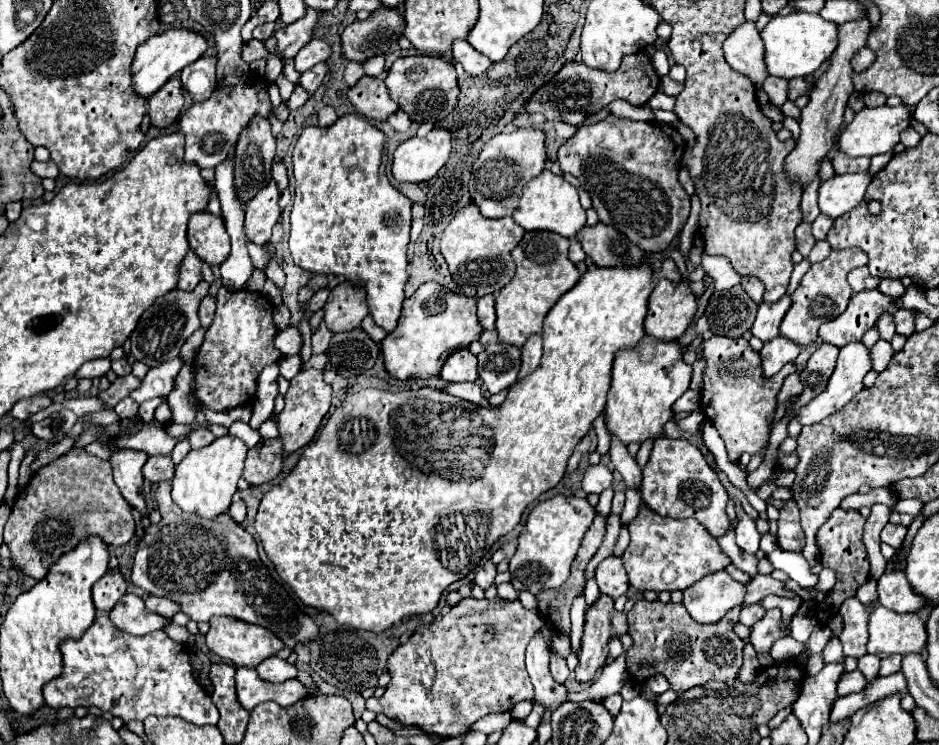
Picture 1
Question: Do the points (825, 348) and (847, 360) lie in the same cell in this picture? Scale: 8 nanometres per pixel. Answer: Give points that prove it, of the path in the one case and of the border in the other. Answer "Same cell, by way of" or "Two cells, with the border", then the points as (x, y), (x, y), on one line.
Two cells, with the border (795, 409), (808, 404), (818, 393), (821, 393), (826, 388), (828, 379), (836, 368), (840, 348)

